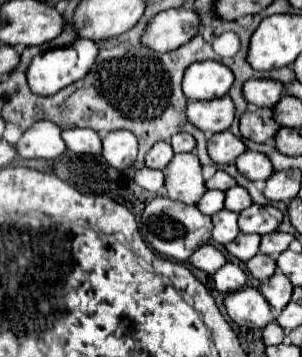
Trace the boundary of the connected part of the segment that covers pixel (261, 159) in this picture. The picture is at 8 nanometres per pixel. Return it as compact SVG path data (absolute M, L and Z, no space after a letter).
M247 150L245 154L241 154L237 158L237 168L243 176L247 176L249 180L267 180L273 174L273 164L269 164L269 158L263 152L253 152Z

